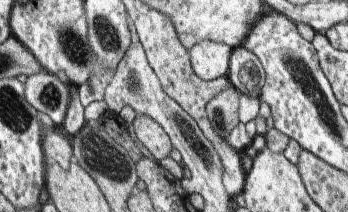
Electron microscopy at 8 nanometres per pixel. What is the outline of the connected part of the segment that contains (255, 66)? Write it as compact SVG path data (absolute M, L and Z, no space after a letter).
M242 45L231 52L230 70L226 77L236 90L252 98L259 98L265 83L262 63Z

